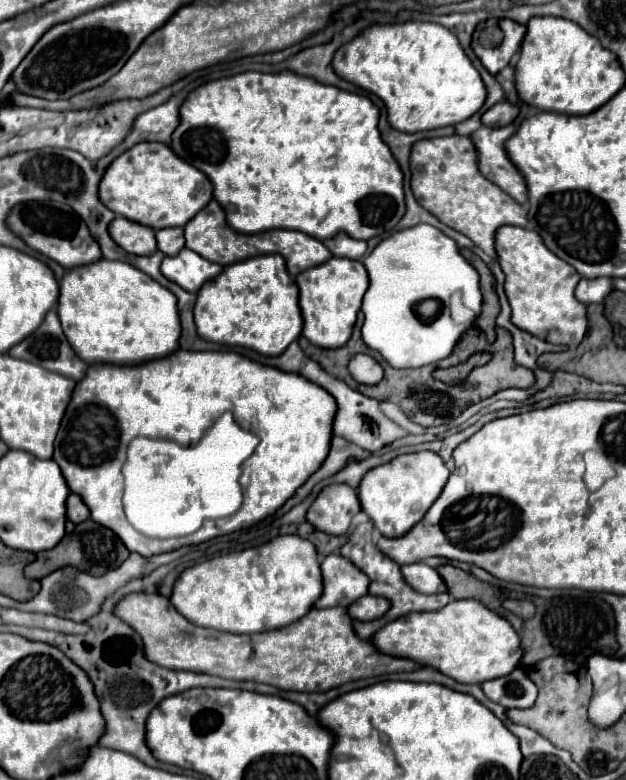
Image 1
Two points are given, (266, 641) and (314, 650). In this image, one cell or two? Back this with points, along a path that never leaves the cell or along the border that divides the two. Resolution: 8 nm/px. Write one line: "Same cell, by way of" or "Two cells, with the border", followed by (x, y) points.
Same cell, by way of (288, 654)

